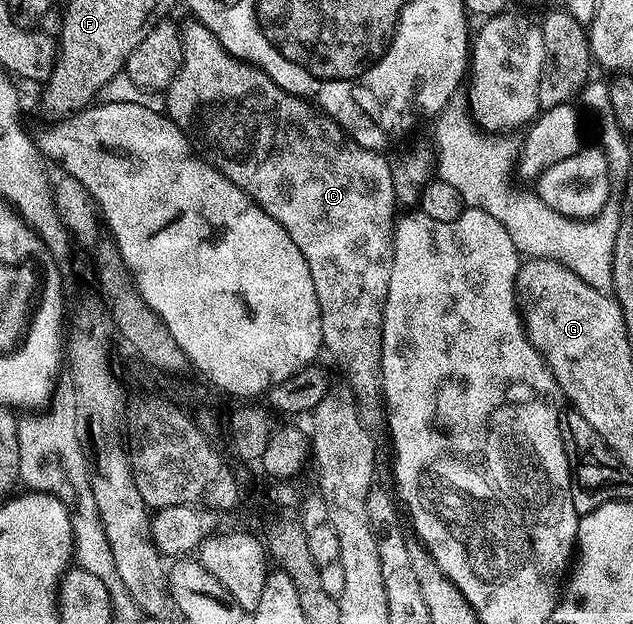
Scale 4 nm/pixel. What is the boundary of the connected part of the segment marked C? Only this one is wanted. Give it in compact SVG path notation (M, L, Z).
M189 21L183 24L180 32L182 37L182 53L184 60L180 66L180 72L176 75L171 86L166 92L166 114L168 118L173 119L188 136L189 140L198 142L204 146L203 154L213 167L218 168L223 175L234 185L238 185L243 191L251 197L254 202L260 206L302 249L302 257L306 257L306 265L310 265L310 277L314 281L314 293L318 293L318 309L322 317L322 333L324 334L324 347L334 358L340 362L340 367L344 370L347 386L352 388L356 394L356 403L360 406L360 416L362 421L369 425L383 422L383 404L382 392L380 389L380 365L382 363L382 317L384 316L384 302L386 293L390 289L390 269L392 268L392 229L398 218L398 200L396 190L394 189L394 177L392 176L392 165L381 152L370 151L358 145L352 140L338 124L332 120L329 115L317 109L306 99L299 99L296 95L291 95L282 90L270 77L266 77L264 72L249 63L241 63L239 59L233 58L226 48L206 29L206 25L195 21Z

